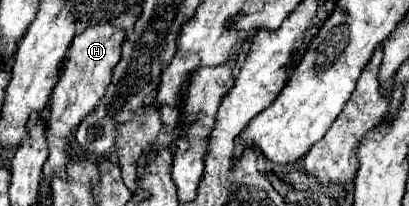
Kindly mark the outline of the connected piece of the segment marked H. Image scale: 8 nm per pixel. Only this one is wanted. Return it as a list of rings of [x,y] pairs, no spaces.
[[[97,22],[87,26],[81,34],[73,38],[73,44],[67,52],[63,74],[51,94],[51,110],[47,120],[47,144],[49,144],[49,160],[43,166],[43,174],[47,178],[51,176],[61,176],[67,178],[65,174],[65,164],[67,164],[67,152],[69,152],[69,136],[81,120],[91,114],[97,104],[101,102],[109,82],[111,82],[111,70],[121,58],[121,44],[125,40],[125,30],[119,26],[113,26],[111,22]]]

